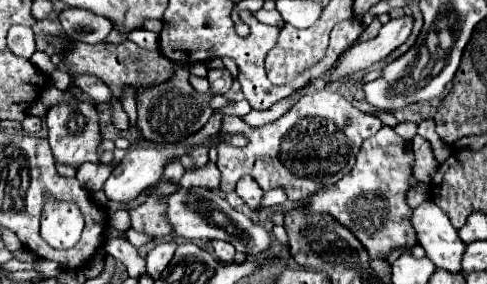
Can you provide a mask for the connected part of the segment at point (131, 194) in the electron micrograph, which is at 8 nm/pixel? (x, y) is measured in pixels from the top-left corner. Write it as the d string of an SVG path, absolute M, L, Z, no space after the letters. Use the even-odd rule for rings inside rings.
M139 147L129 151L105 181L103 191L111 201L133 201L141 195L141 191L163 177L163 171L171 161L183 157L185 153L189 153L189 147Z

